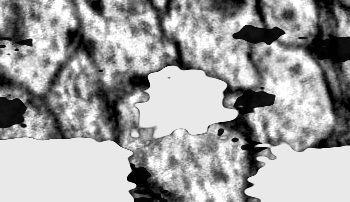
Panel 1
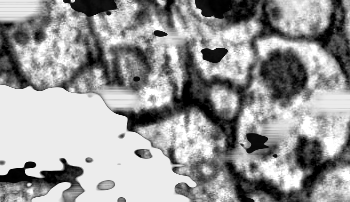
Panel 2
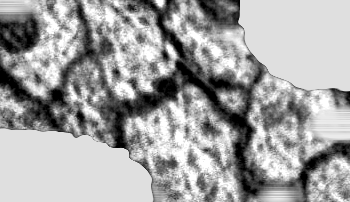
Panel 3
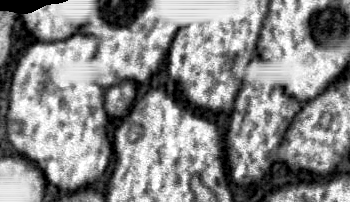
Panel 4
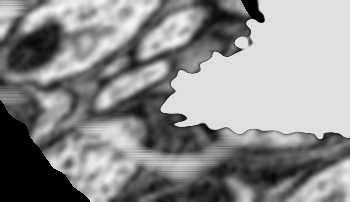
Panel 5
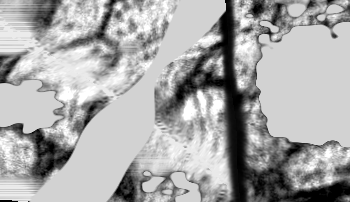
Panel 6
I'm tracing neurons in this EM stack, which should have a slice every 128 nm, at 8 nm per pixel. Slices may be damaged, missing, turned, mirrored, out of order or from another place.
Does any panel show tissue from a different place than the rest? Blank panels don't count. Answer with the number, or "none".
5

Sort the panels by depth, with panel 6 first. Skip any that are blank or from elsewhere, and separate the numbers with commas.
6, 1, 3, 4, 2

